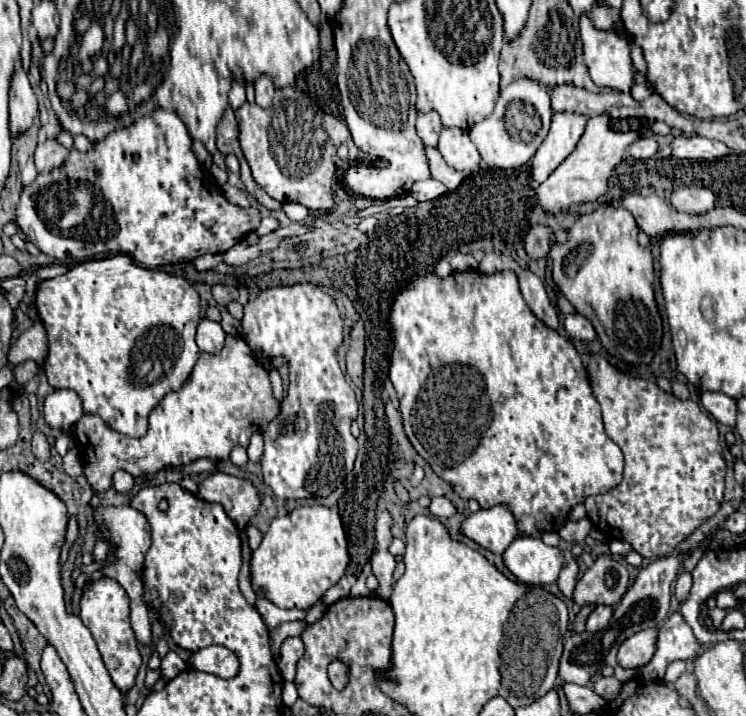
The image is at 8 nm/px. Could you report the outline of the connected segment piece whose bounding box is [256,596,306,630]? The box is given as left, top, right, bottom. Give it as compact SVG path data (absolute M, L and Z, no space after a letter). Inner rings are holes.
M258 596L256 598L256 608L258 608L262 620L266 622L266 626L270 630L276 628L282 622L294 622L294 620L302 620L306 616L306 610L284 610L284 608L278 608L266 596Z

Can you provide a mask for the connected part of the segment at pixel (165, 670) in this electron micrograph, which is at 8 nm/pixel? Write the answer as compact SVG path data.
M168 652L164 658L162 658L162 678L168 682L168 680L172 680L176 674L180 674L182 670L186 670L186 664L178 658L178 654L176 652Z

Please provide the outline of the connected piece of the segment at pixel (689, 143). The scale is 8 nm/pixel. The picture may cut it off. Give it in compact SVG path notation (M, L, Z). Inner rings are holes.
M678 136L672 140L672 154L676 158L688 160L714 160L726 156L730 148L718 140L710 140L704 136Z

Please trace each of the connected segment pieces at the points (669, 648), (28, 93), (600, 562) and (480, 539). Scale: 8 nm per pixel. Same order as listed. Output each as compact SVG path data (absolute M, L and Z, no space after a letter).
M680 612L668 616L658 630L658 644L654 658L642 668L644 680L662 680L670 662L692 660L700 654L702 644L696 640L692 628Z
M18 62L12 82L10 82L10 132L12 136L30 128L36 116L38 116L38 98L36 98L34 86L30 84L28 72Z
M600 554L592 568L584 572L574 590L574 602L586 604L618 604L628 590L628 570L610 554Z
M494 506L468 514L462 524L462 534L494 554L502 554L516 538L522 536L514 514L506 506Z

